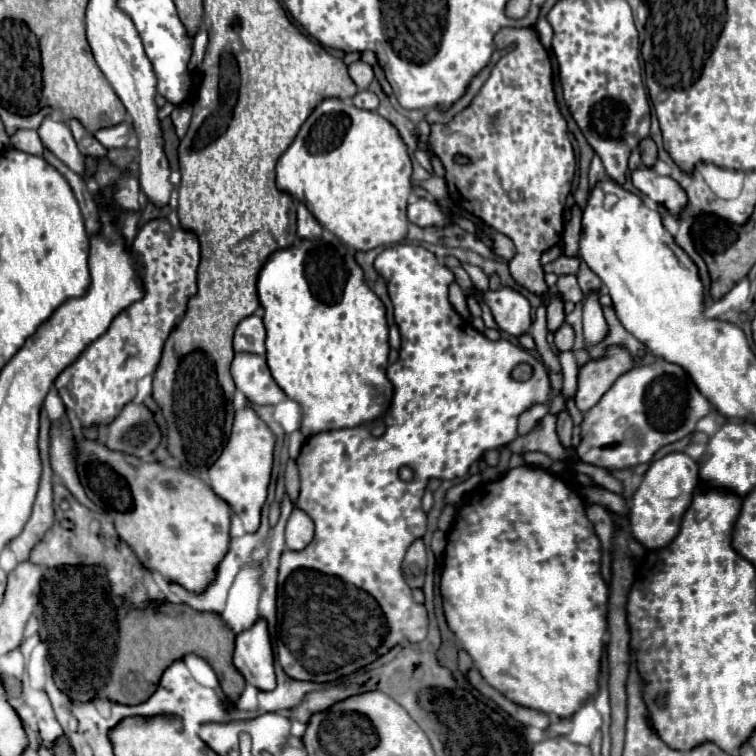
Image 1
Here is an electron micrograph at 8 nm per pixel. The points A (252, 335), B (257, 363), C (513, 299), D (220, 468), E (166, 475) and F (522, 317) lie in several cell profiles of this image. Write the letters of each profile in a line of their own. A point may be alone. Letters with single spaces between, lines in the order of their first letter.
A
B
C F
D
E

